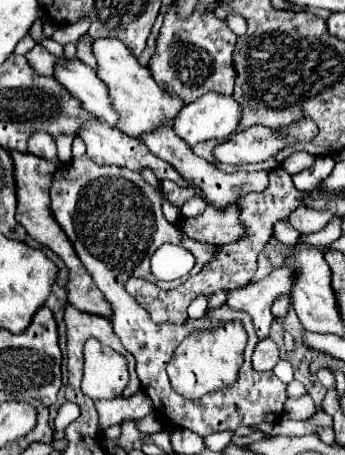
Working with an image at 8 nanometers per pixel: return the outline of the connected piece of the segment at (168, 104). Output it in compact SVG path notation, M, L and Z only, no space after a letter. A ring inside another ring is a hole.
M115 37L95 39L93 41L93 55L97 59L97 77L107 85L113 109L119 115L117 129L129 137L139 137L151 129L157 129L157 125L169 123L175 113L183 107L183 103L169 95L167 91L159 89L159 85L153 81L151 71L147 67L141 67L135 59L135 55Z

